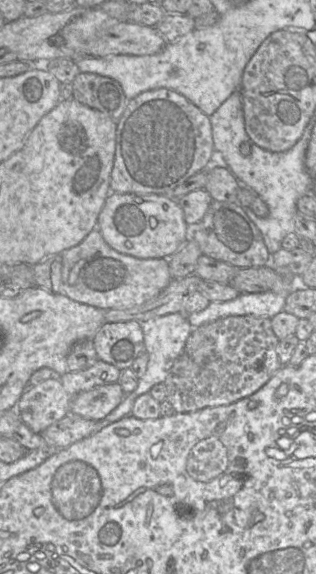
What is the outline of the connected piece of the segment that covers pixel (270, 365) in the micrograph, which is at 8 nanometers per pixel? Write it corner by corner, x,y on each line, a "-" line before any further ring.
229,316
196,329
212,340
214,351
211,358
202,363
196,363
186,354
182,354
173,364
164,385
166,387
166,400
171,403
174,412
193,412
206,407
234,403
258,391
283,366
277,354
277,346
280,340
273,332
269,318

